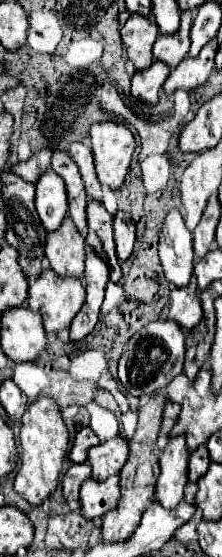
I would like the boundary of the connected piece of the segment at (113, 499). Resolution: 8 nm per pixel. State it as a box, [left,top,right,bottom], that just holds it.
[80,475,120,519]

